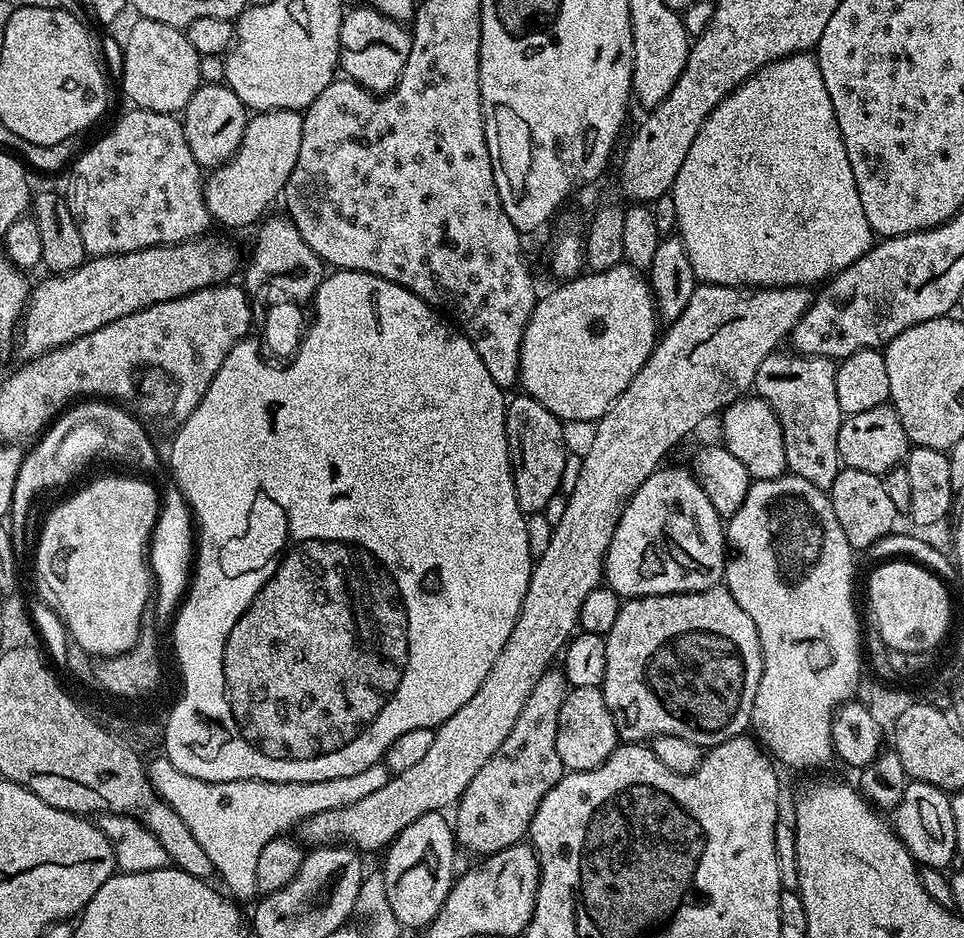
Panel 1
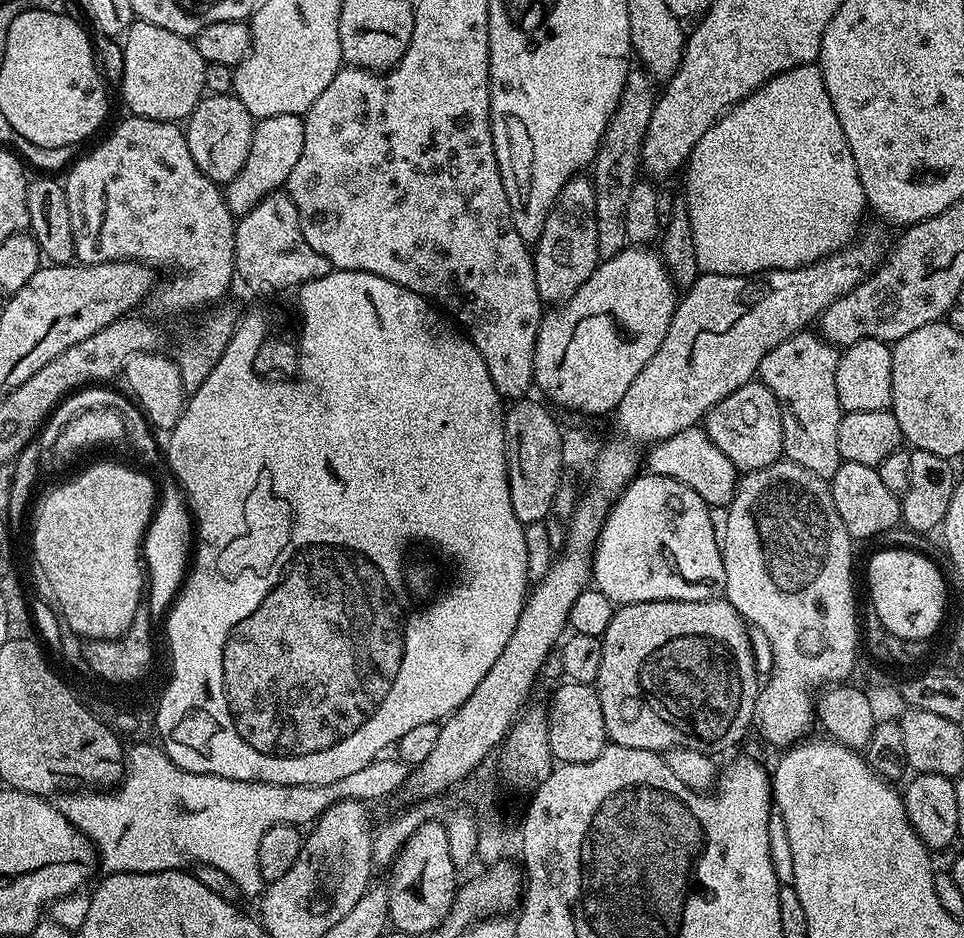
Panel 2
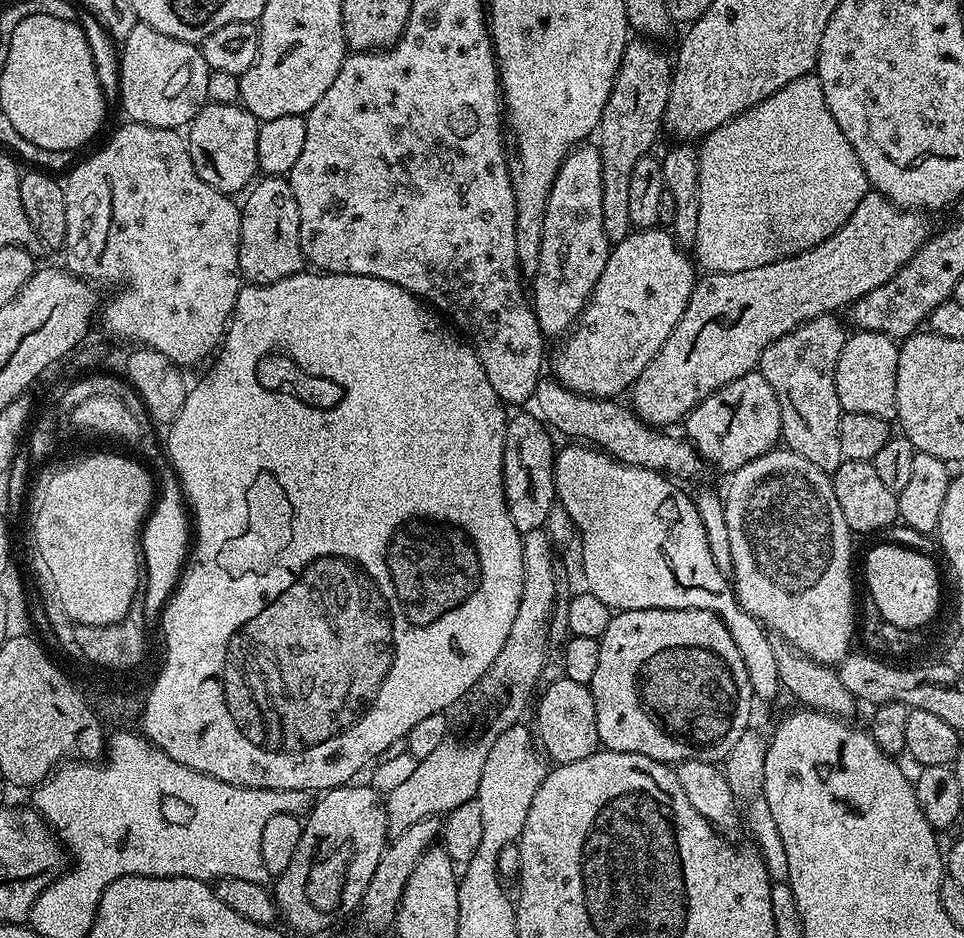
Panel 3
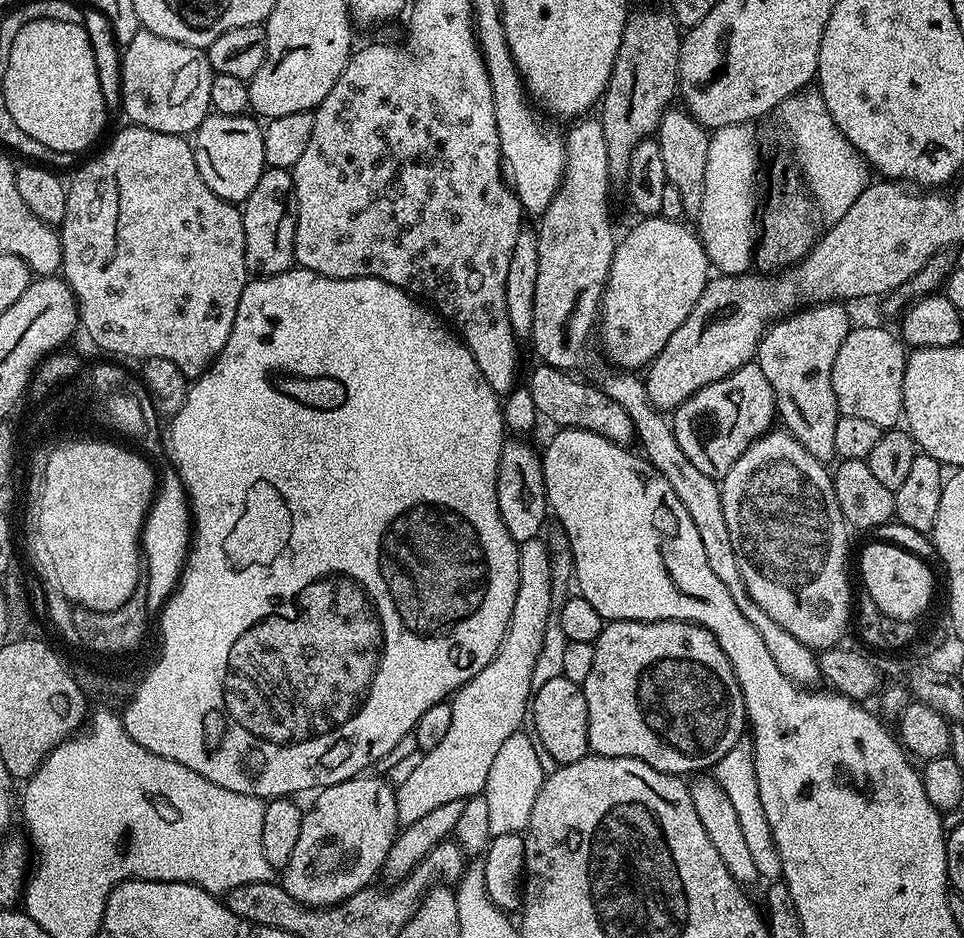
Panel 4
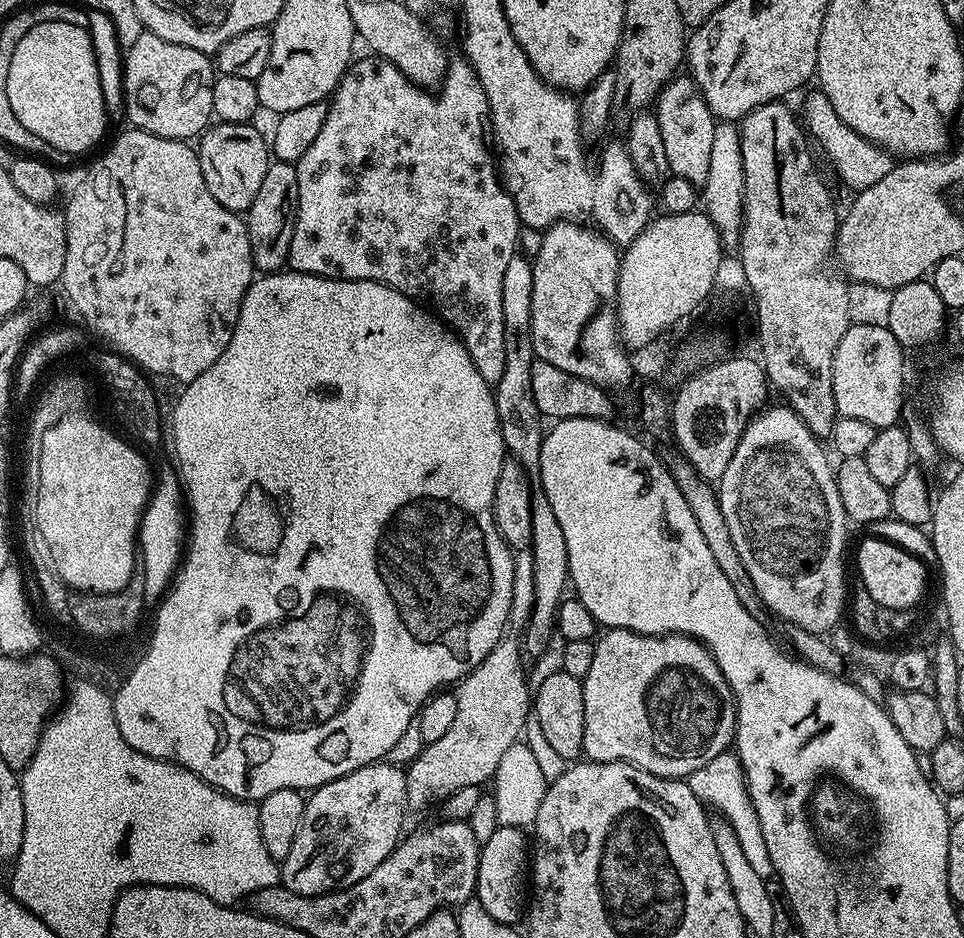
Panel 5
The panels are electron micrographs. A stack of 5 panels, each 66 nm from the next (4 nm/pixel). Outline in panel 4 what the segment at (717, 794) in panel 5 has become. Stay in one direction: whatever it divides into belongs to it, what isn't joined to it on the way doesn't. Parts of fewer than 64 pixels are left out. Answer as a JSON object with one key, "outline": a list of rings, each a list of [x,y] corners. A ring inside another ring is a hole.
{"outline":[[[741,738],[734,747],[726,750],[722,758],[714,765],[714,779],[717,785],[726,792],[738,814],[747,849],[750,850],[754,864],[757,866],[759,879],[764,882],[779,880],[782,877],[782,858],[778,858],[778,846],[774,846],[774,834],[770,834],[770,822],[766,822],[766,810],[762,810],[762,798],[758,798],[758,776],[754,770],[752,741]]]}

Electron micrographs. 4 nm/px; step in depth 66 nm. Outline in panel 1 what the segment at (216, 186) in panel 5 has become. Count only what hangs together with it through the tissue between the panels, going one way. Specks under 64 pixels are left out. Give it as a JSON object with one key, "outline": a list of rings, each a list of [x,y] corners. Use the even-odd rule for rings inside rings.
{"outline":[[[201,83],[200,89],[192,95],[182,113],[186,142],[190,142],[190,154],[194,154],[201,169],[218,168],[235,154],[249,119],[249,109],[244,107],[238,94],[234,94],[234,90],[227,84]]]}

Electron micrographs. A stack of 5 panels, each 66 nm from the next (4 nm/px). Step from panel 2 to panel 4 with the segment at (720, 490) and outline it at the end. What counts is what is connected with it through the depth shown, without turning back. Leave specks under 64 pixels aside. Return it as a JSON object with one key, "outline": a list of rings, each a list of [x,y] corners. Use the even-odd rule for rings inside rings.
{"outline":[[[543,362],[537,363],[537,368],[529,374],[526,387],[530,390],[530,398],[534,398],[534,406],[541,417],[556,424],[557,429],[577,428],[590,430],[594,434],[602,434],[602,438],[610,438],[610,442],[631,445],[634,440],[634,429],[630,414],[610,398],[595,383],[587,384],[579,380],[579,375],[563,368],[555,368]]]}

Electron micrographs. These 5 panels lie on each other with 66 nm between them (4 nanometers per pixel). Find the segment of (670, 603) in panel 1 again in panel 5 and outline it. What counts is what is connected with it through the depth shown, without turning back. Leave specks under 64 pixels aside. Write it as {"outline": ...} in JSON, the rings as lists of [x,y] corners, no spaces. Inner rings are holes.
{"outline":[[[609,628],[603,634],[604,637],[601,635],[595,641],[594,663],[590,665],[590,674],[586,674],[582,681],[584,685],[584,709],[586,710],[583,755],[589,761],[626,762],[667,780],[684,780],[690,774],[694,774],[694,770],[698,770],[698,766],[706,766],[706,762],[710,762],[710,758],[718,758],[718,754],[729,751],[736,735],[736,700],[732,696],[732,691],[722,674],[722,670],[718,670],[718,662],[714,662],[714,658],[700,641],[692,636],[675,634],[647,636],[621,628]]]}

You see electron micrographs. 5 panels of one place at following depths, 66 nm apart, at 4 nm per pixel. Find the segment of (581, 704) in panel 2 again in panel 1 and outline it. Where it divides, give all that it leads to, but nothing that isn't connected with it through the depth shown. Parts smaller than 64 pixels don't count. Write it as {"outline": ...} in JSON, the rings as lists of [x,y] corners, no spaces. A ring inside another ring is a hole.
{"outline":[[[572,688],[569,691],[558,714],[556,745],[558,758],[562,758],[565,769],[570,772],[594,770],[602,766],[606,758],[610,758],[610,754],[618,746],[618,737],[616,723],[600,688]]]}

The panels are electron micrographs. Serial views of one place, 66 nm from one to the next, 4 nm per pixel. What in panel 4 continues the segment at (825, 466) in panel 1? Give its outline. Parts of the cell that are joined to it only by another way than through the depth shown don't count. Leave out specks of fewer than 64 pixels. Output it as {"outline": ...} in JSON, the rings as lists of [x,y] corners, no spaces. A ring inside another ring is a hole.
{"outline":[[[829,302],[826,304],[813,304],[807,308],[799,309],[783,320],[777,320],[775,324],[769,324],[764,331],[764,337],[760,339],[760,345],[756,347],[755,363],[760,365],[762,374],[766,374],[766,382],[776,391],[776,411],[779,423],[794,439],[807,450],[814,454],[814,458],[821,462],[828,462],[836,456],[834,446],[834,430],[838,426],[840,411],[838,402],[834,398],[834,382],[832,371],[834,370],[834,358],[838,358],[838,346],[846,342],[848,333],[854,327],[854,321],[848,317],[848,312],[843,303]]]}

